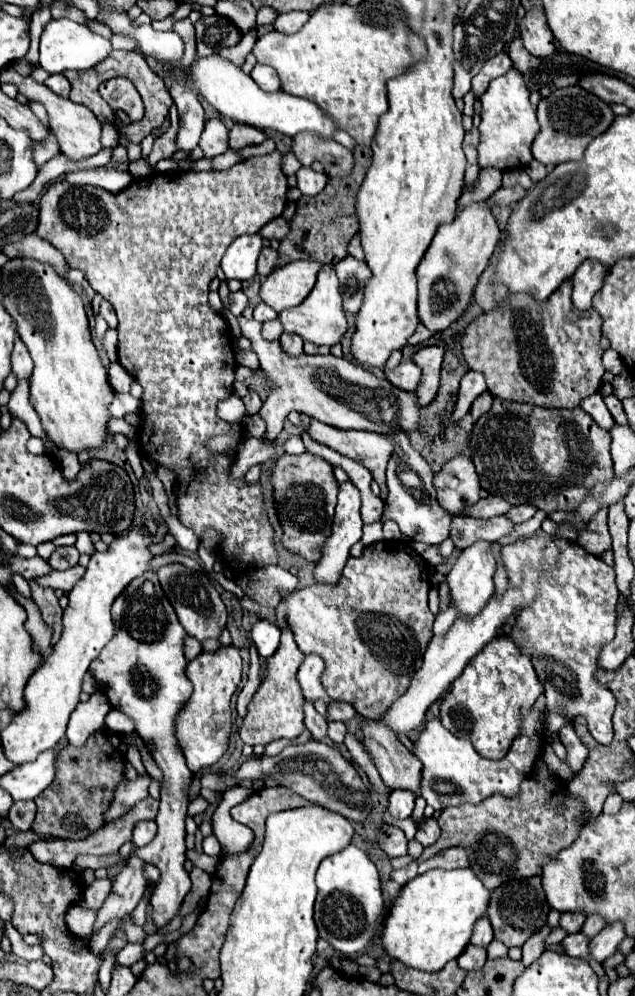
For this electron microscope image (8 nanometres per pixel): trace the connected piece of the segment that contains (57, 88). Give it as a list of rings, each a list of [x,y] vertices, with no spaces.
[[[52,74],[46,82],[44,82],[52,92],[56,92],[58,96],[62,98],[68,98],[68,92],[70,92],[70,82],[64,74]]]

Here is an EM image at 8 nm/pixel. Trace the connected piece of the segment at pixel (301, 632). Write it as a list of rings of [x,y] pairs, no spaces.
[[[376,542],[364,548],[362,556],[348,558],[342,578],[336,586],[308,586],[300,592],[284,594],[288,606],[288,626],[304,654],[318,654],[324,664],[322,686],[332,700],[348,702],[364,718],[382,718],[384,710],[408,690],[412,672],[420,666],[424,650],[432,640],[434,614],[428,610],[430,568],[422,556],[406,542]]]

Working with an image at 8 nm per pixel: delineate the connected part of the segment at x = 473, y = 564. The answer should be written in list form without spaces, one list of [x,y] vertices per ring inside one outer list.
[[[476,542],[470,548],[462,550],[454,568],[446,576],[448,586],[450,586],[450,602],[458,612],[458,618],[474,618],[480,614],[480,610],[488,604],[488,598],[494,594],[494,582],[492,576],[496,572],[496,562],[490,552],[492,544],[490,542]]]

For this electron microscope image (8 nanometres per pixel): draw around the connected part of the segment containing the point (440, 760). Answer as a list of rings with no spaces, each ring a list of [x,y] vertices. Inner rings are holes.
[[[532,708],[530,714],[524,716],[522,736],[518,736],[508,754],[502,760],[486,760],[482,758],[468,740],[452,736],[440,720],[426,722],[424,730],[414,742],[414,756],[422,762],[422,784],[420,794],[422,798],[434,808],[442,810],[446,806],[460,806],[460,804],[476,804],[490,794],[504,794],[514,796],[520,790],[520,782],[530,776],[530,770],[536,764],[536,758],[540,756],[540,750],[544,746],[544,726],[542,726],[542,712]]]

